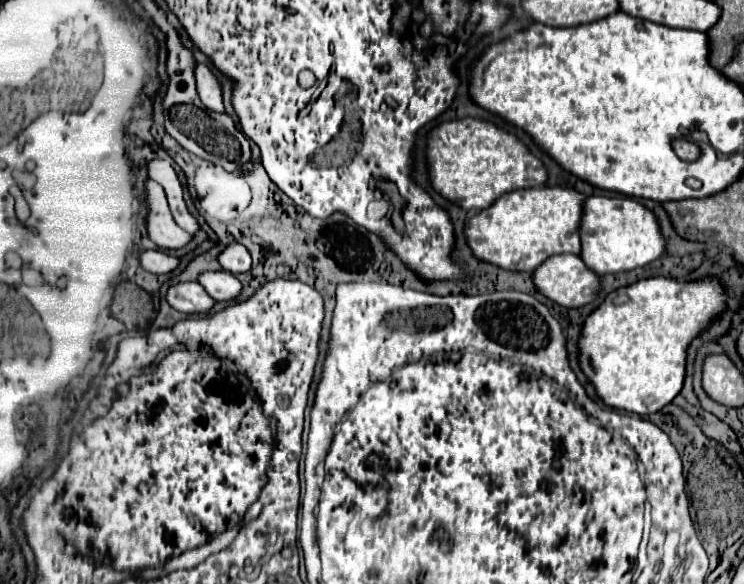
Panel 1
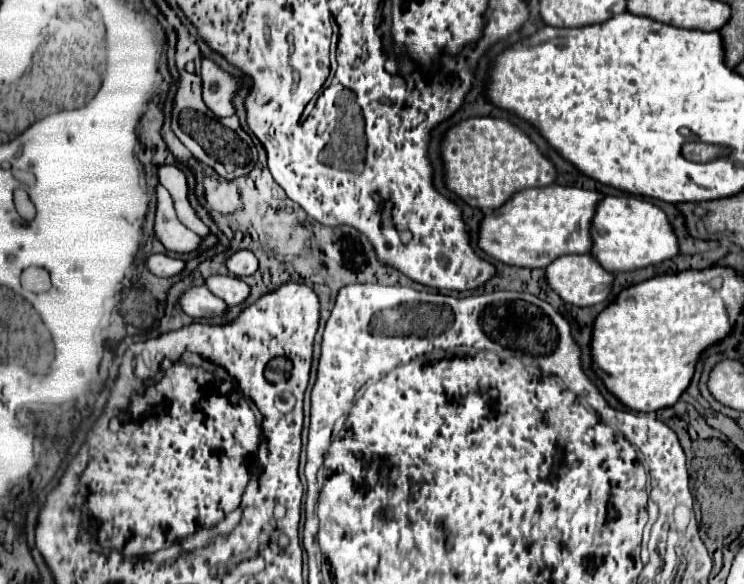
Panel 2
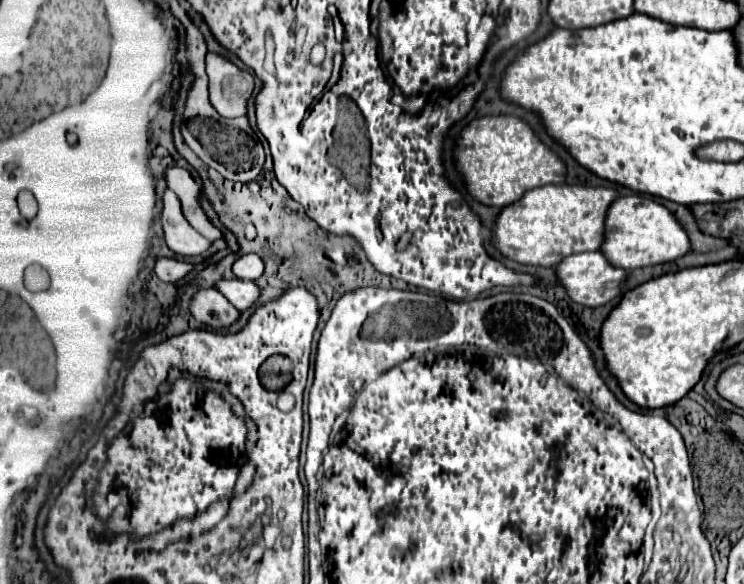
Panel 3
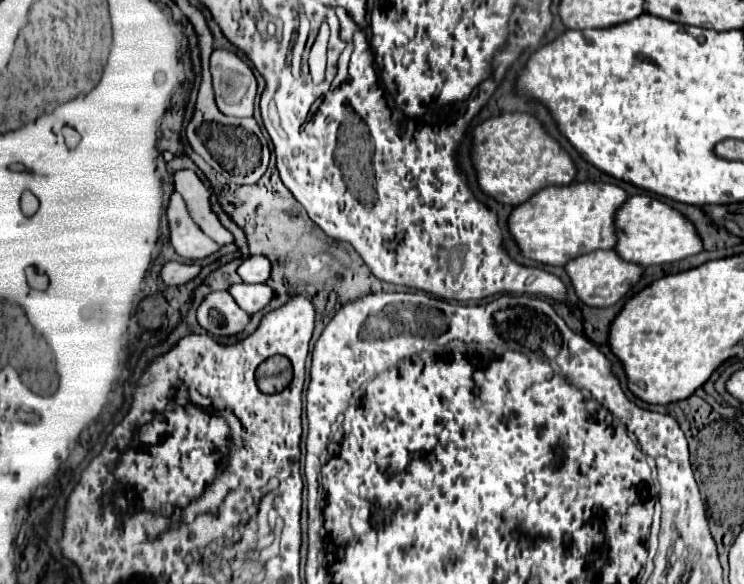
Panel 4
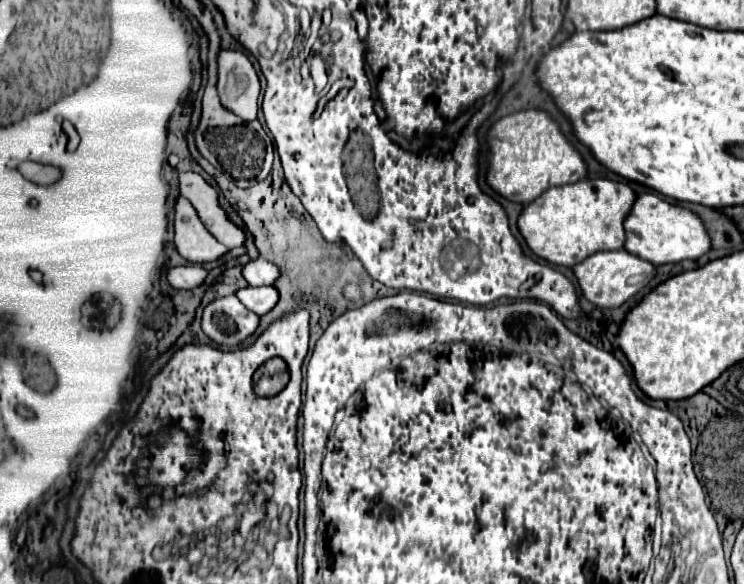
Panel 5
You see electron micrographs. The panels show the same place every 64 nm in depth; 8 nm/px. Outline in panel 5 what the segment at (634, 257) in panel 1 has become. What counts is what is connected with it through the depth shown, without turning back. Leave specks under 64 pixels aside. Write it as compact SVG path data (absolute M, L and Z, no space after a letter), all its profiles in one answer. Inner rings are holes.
M650 192L640 194L636 198L636 202L624 222L624 228L626 228L624 250L628 250L630 254L636 254L656 266L668 264L668 262L676 264L682 260L696 260L696 258L704 256L706 252L710 252L710 248L712 248L710 234L698 214L694 214L692 210L688 210L684 206L670 204Z

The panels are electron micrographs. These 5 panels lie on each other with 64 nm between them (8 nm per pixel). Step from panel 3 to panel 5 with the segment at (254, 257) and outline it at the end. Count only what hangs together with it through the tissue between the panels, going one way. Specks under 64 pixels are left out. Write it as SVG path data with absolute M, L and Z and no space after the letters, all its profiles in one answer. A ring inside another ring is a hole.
M264 258L248 262L242 274L250 286L272 286L280 278L280 270Z

